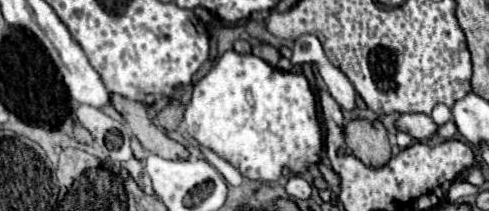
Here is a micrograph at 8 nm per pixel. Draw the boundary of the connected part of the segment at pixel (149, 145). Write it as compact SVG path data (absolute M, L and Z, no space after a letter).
M112 96L112 106L126 118L130 132L142 142L148 154L156 154L166 160L190 158L190 152L182 144L174 142L160 128L154 126L154 122L148 118L148 110L144 104L132 102L124 96Z

